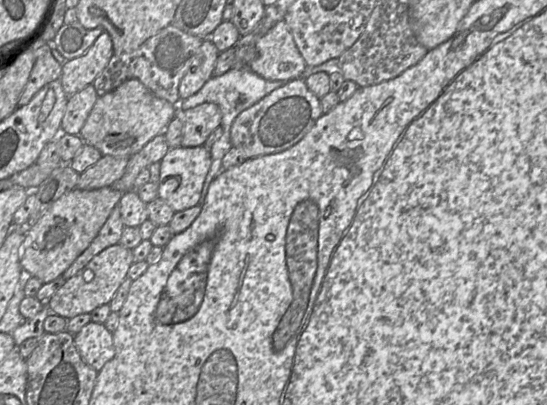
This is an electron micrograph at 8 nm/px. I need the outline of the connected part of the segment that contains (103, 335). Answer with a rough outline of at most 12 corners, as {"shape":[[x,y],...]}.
{"shape":[[87,323],[74,334],[84,362],[97,372],[115,354],[104,323]]}

